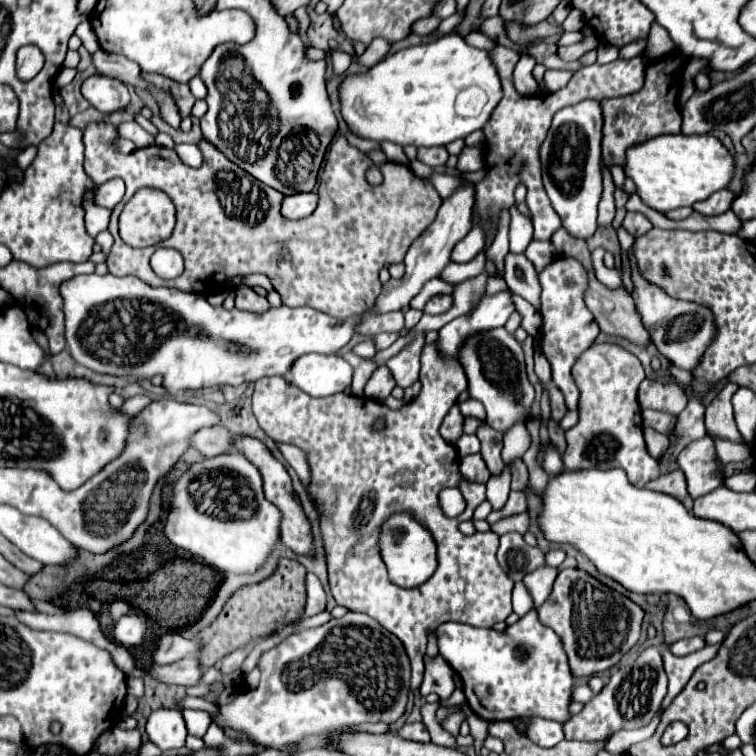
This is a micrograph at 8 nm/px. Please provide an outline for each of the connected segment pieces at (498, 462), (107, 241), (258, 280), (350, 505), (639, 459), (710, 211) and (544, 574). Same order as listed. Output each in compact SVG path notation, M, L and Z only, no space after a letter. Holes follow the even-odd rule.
M482 424L480 430L476 432L476 436L478 436L480 444L482 444L480 454L482 454L488 470L490 470L490 474L492 476L502 474L502 470L506 466L504 460L500 458L500 452L502 452L502 434L492 430L488 424Z
M104 230L98 234L95 242L100 245L102 252L107 256L112 248L114 239L109 230Z
M263 274L246 275L242 279L242 284L250 287L261 286L264 287L264 289L266 289L267 291L273 290L273 286L270 280Z
M438 340L428 344L428 364L424 372L420 372L422 390L420 394L406 402L400 410L390 410L388 406L370 400L358 398L350 394L336 394L328 398L312 398L294 384L286 382L284 378L260 378L256 382L252 394L252 410L260 424L260 428L274 440L284 442L300 448L310 466L310 484L306 486L308 498L312 500L318 516L320 516L320 532L326 550L326 564L328 564L328 580L330 592L334 600L354 612L364 612L378 620L388 632L398 636L404 642L406 654L410 658L412 678L410 678L410 692L418 690L424 674L424 654L428 634L434 632L444 622L462 622L478 628L492 628L494 622L506 620L512 614L510 594L514 588L514 580L500 568L496 562L498 550L498 536L492 532L464 536L458 530L458 524L464 520L472 520L472 514L480 502L486 500L486 486L472 484L460 480L458 474L458 452L452 444L448 444L438 428L446 416L446 412L456 404L460 392L466 390L466 376L460 362L444 358L436 348ZM384 418L386 424L382 430L374 430L374 422ZM448 486L458 486L466 498L466 510L456 518L446 518L438 506L438 492ZM398 512L412 514L436 542L436 558L438 566L436 572L416 588L400 588L390 582L386 574L386 566L380 558L380 526Z
M594 342L574 364L572 378L580 390L578 424L566 430L566 452L562 462L568 470L576 468L622 468L634 486L646 486L660 476L658 460L646 450L642 436L642 416L638 386L646 378L642 362L618 344Z
M720 190L720 192L714 192L708 200L704 202L696 202L692 206L692 210L704 214L704 216L716 216L716 214L722 214L730 208L734 196L728 192L728 190Z
M544 566L542 570L534 570L528 576L524 576L524 584L528 586L528 590L530 590L536 606L540 606L550 596L552 584L556 580L556 574L558 574L556 568Z

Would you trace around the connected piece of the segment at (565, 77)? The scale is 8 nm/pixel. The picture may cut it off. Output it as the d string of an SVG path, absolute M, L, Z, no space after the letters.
M546 70L546 74L544 74L544 82L546 82L550 92L564 88L570 78L572 78L572 74L566 70Z

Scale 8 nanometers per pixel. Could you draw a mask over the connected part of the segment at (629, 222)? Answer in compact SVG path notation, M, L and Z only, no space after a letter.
M628 212L626 218L622 220L622 228L626 228L626 232L634 238L642 236L644 232L648 232L652 228L650 220L644 216L644 214L638 214L638 212Z

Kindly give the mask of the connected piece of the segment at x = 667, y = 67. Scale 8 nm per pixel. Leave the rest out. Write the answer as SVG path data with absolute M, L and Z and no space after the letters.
M672 52L664 58L656 58L648 62L644 70L644 86L630 96L622 98L610 98L602 100L602 112L604 112L604 128L602 128L602 158L606 162L606 172L604 172L604 192L600 200L600 212L598 212L598 226L600 228L610 228L616 208L614 208L614 182L610 176L610 166L612 164L624 164L624 152L632 144L640 144L648 138L660 136L660 134L678 134L682 128L682 114L678 106L678 94L682 86L682 70L688 62L688 56L682 52Z

